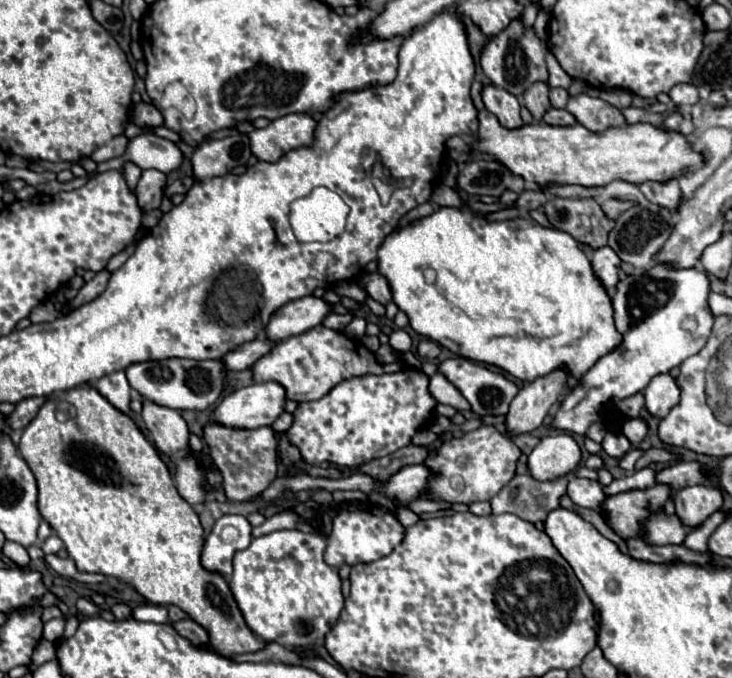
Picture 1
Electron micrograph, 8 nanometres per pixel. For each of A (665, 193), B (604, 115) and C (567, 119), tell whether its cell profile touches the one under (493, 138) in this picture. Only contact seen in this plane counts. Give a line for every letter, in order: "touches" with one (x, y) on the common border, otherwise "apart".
A: touches (657, 181)
B: touches (601, 130)
C: touches (559, 125)

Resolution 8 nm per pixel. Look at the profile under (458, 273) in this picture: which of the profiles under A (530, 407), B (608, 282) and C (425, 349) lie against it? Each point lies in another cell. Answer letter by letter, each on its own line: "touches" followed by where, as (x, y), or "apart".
A: touches (546, 373)
B: touches (598, 278)
C: touches (432, 340)

